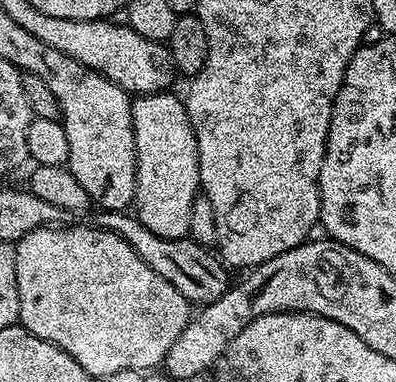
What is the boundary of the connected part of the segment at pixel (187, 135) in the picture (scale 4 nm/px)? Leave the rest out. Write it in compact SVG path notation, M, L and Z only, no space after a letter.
M172 91L137 96L132 101L132 126L136 144L134 216L142 223L142 227L154 231L154 235L162 235L162 239L186 237L190 227L190 207L194 207L194 199L201 192L201 187L196 132L192 129L185 102L181 98L179 101Z

